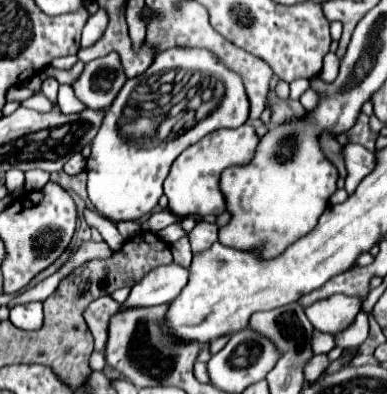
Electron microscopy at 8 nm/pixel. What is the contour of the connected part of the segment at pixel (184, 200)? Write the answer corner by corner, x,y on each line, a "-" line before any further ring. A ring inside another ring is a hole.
243,124
235,130
215,130
215,134
209,134
203,138
203,142
197,142
195,146
187,148
171,168
171,174
165,180
165,196
169,198
169,210
177,216
189,216
189,214
215,214
219,216
225,212
223,206
223,194
219,190
219,174
235,164
245,164
253,158
255,146
259,138
255,134
255,128
251,124

